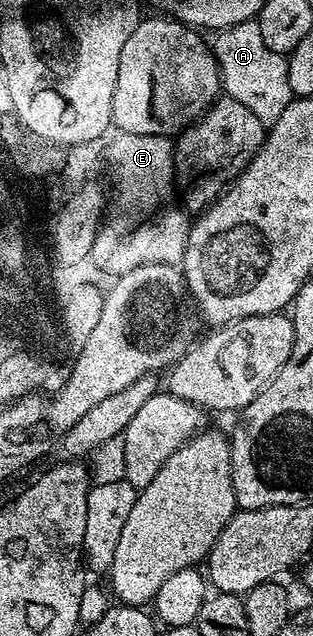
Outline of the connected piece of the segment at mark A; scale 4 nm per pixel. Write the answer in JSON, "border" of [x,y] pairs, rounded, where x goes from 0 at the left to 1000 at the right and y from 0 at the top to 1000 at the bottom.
{"border":[[[818,30],[725,41],[690,52],[677,83],[696,94],[703,131],[716,146],[780,164],[847,195],[872,193],[942,151],[923,138],[920,101],[907,85],[872,82],[834,53]]]}

